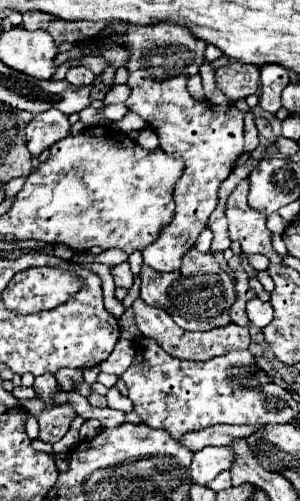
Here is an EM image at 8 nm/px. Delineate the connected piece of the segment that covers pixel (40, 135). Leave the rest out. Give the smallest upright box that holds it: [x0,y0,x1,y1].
[26,109,70,157]

